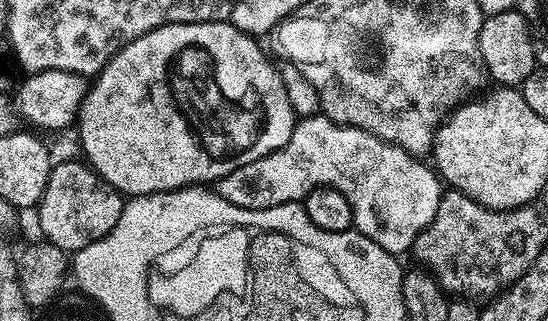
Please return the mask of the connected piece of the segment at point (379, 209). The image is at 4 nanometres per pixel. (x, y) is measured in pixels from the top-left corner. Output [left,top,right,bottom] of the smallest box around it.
[216,114,444,257]

